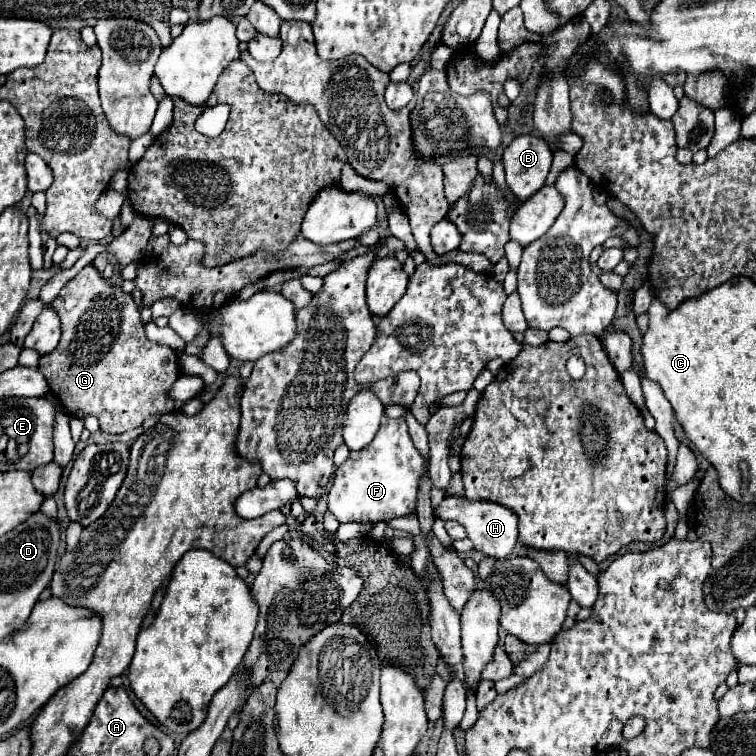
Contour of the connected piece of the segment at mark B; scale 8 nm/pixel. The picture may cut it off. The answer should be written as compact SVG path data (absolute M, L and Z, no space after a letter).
M516 136L504 150L502 162L510 192L524 202L546 184L552 166L552 150L542 138Z

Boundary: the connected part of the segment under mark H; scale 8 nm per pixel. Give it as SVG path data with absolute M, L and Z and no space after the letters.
M446 496L436 508L434 508L434 518L440 520L458 520L466 532L468 538L472 540L474 548L486 556L492 558L508 558L510 552L514 550L518 542L518 518L510 508L504 508L494 502L470 502L468 498L458 498L458 496Z

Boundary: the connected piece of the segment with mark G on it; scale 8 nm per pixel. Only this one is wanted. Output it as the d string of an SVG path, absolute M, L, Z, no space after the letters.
M94 262L66 282L48 306L60 316L62 338L52 354L40 358L38 370L46 376L66 414L94 416L104 432L122 434L140 428L146 418L174 408L166 390L180 374L178 354L170 346L146 338L144 322L134 320L132 294L106 282Z

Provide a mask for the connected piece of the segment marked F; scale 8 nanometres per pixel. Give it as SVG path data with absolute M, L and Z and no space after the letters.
M384 416L374 440L366 448L358 452L350 452L348 460L336 468L334 482L328 492L328 508L340 522L382 522L382 520L406 516L416 510L416 494L424 470L426 470L426 462L422 460L420 452L412 444L406 420L404 418L392 420Z

